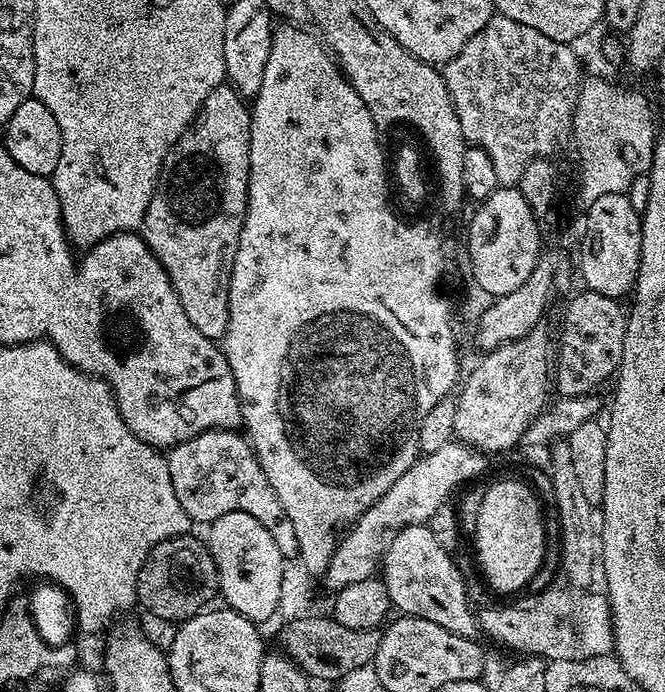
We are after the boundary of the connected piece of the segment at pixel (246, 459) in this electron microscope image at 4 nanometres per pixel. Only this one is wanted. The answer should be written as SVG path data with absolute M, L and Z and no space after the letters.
M216 428L212 432L203 432L167 449L166 459L170 482L174 482L174 494L178 494L178 502L182 502L182 510L186 510L193 525L211 524L222 509L250 514L250 518L258 518L258 522L270 530L270 538L278 542L278 550L285 561L292 562L299 557L294 525L286 518L286 510L282 510L282 502L278 502L278 494L274 494L274 486L270 486L255 450L239 431Z

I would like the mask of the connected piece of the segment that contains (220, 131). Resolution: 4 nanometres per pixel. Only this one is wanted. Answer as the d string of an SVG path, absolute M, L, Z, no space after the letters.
M225 82L210 90L192 124L166 154L160 180L150 198L142 225L144 241L166 270L178 294L178 302L182 302L182 310L186 310L186 318L190 318L194 330L217 342L223 341L230 322L230 274L248 209L251 121L249 105L232 89L231 84Z

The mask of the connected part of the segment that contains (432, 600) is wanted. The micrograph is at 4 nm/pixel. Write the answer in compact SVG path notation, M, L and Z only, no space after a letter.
M408 524L391 537L382 561L382 579L397 613L426 618L454 634L475 637L478 616L468 601L464 576L452 559L453 553L438 546L427 524Z

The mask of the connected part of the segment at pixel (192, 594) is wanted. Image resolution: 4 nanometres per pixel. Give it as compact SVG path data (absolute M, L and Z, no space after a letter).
M191 537L164 540L152 548L138 572L135 592L139 607L164 622L184 623L217 595L217 568L207 545Z

